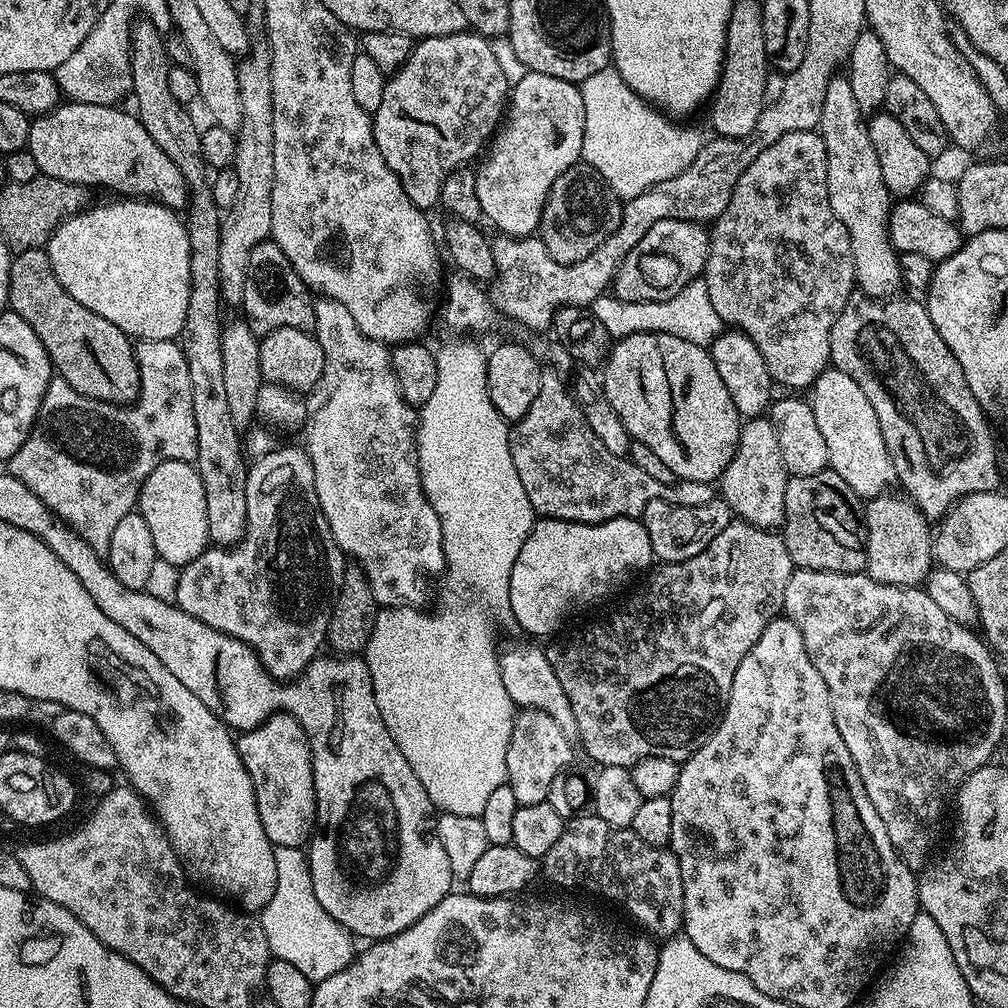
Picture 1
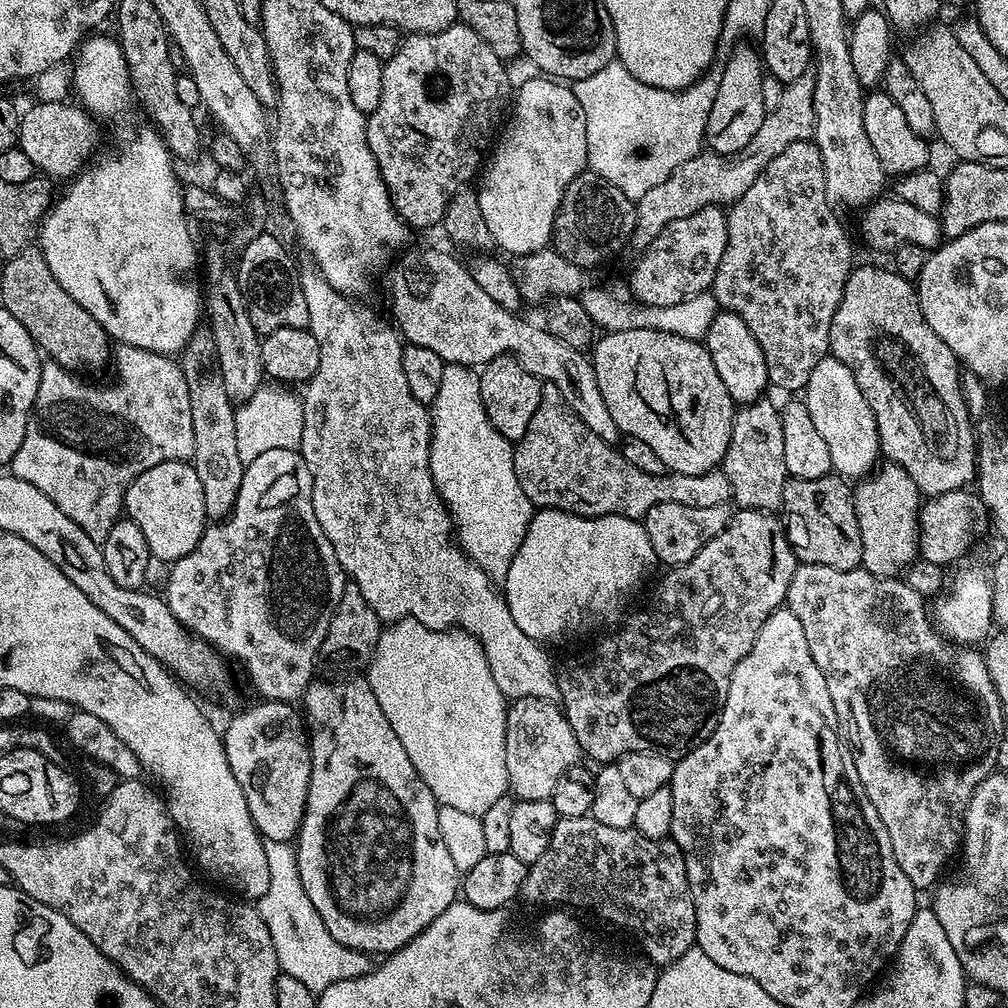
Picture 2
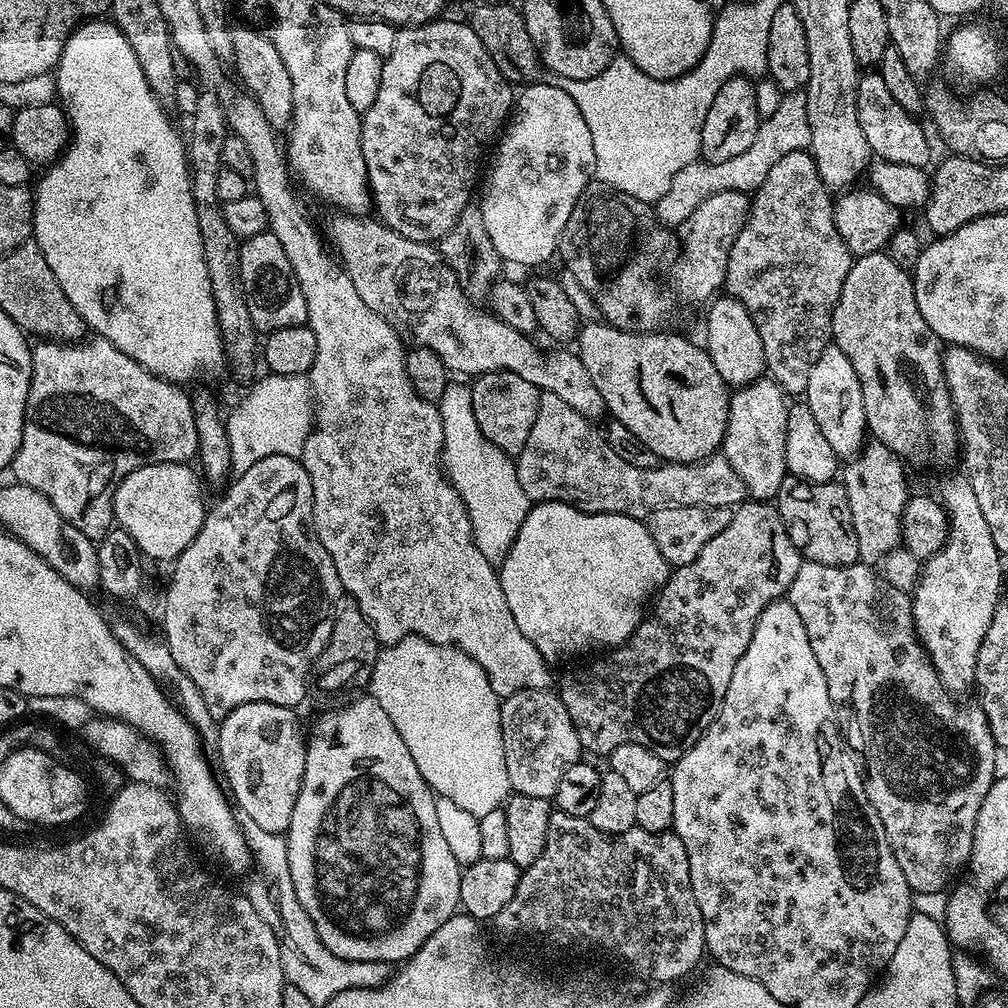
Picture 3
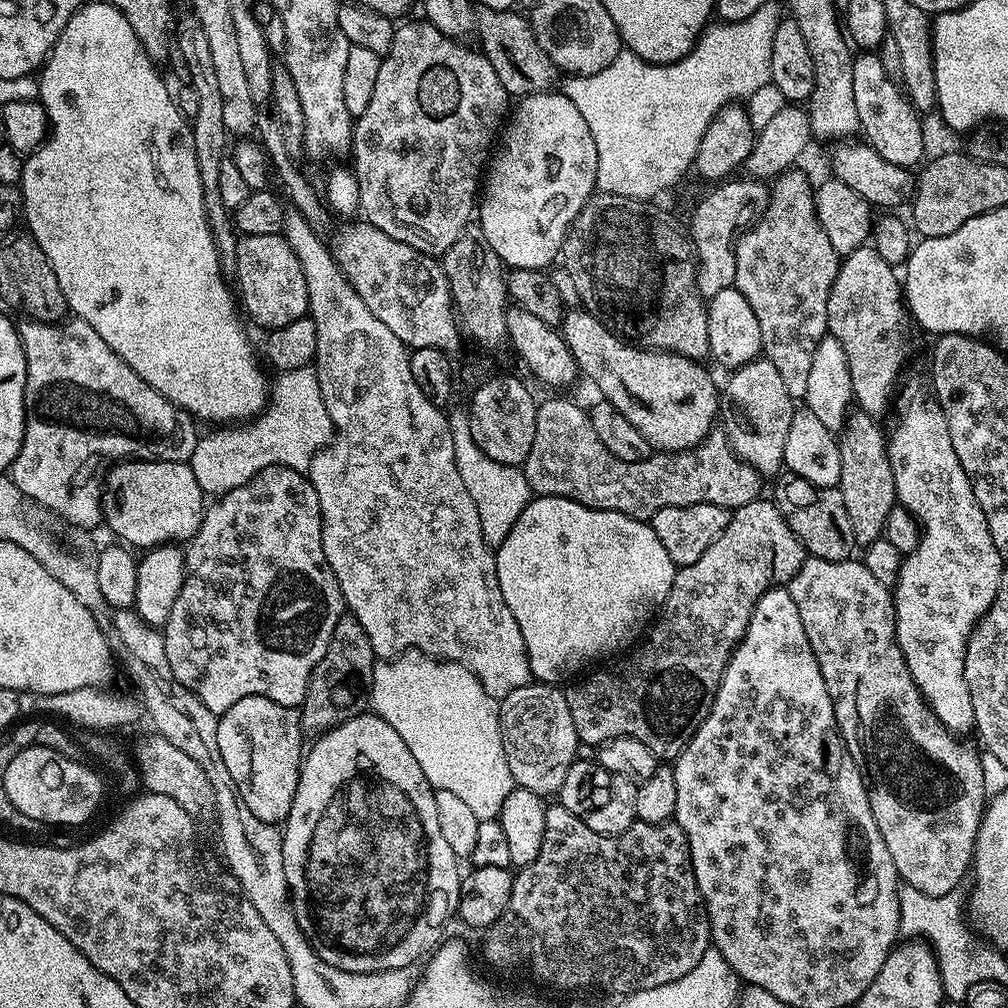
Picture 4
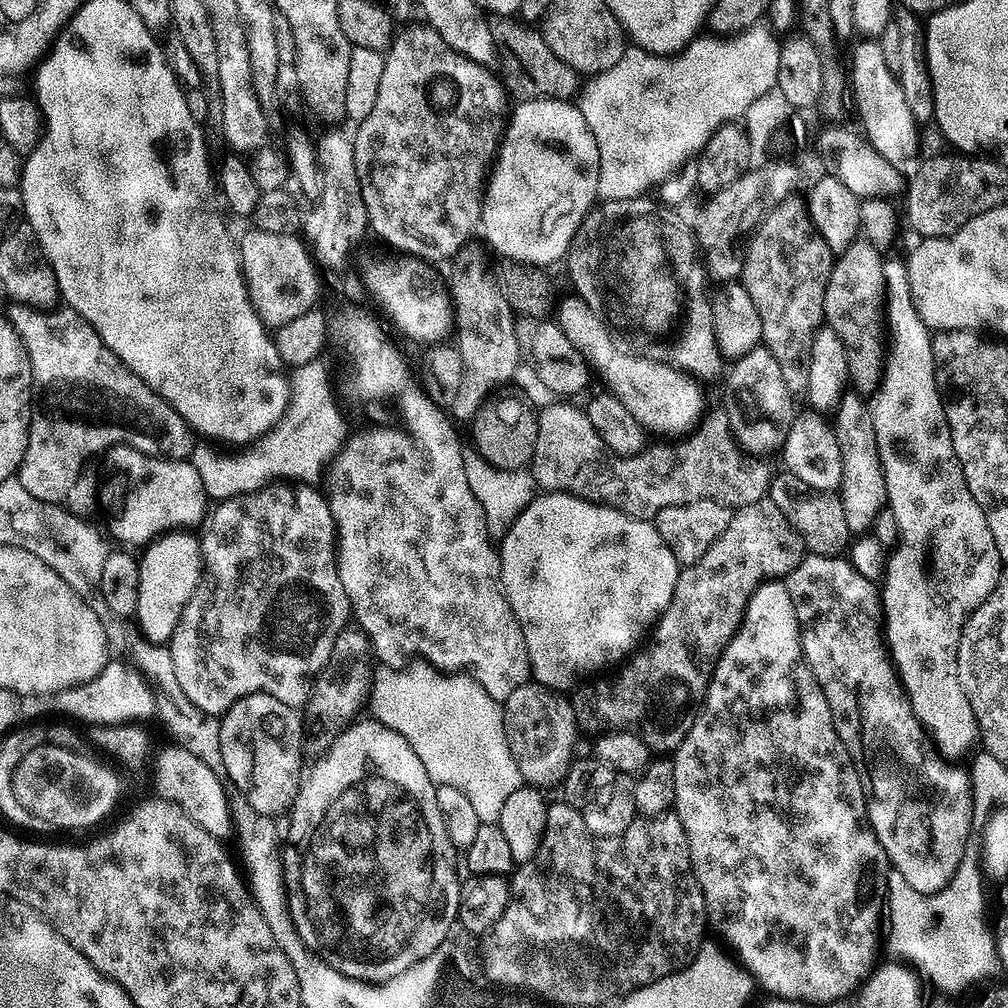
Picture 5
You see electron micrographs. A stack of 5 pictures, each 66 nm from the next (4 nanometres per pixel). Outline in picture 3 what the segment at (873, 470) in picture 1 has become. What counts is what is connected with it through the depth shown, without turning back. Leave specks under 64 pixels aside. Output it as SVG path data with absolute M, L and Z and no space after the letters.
M835 346L824 348L817 362L814 362L804 403L810 406L810 412L816 419L826 442L830 442L830 450L834 450L837 457L851 458L864 447L868 423L862 402L862 386L858 382L858 374L854 374L854 366L850 366L850 358L846 358L846 354L842 354L840 348Z

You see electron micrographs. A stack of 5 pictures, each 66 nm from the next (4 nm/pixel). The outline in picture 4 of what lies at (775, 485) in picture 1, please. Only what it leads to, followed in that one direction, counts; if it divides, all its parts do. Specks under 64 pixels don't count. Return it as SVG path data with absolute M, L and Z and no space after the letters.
M757 358L729 376L732 377L722 384L719 393L723 431L727 432L728 441L740 459L754 466L761 477L775 477L784 468L786 434L790 434L790 418L796 413L794 402L778 375L778 366L766 358Z

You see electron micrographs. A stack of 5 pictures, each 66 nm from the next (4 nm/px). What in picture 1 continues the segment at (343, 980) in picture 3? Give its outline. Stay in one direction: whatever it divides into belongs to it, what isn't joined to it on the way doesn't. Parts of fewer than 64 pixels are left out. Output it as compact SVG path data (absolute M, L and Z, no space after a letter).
M290 846L276 848L276 853L274 854L274 867L278 870L278 882L274 886L274 898L270 898L270 902L266 902L266 906L261 908L258 913L259 922L262 926L262 930L266 934L266 942L270 946L272 955L275 959L290 962L300 973L306 974L306 978L310 981L323 982L329 980L330 974L338 974L351 960L356 959L358 948L355 948L355 946L352 945L352 943L354 943L354 937L352 933L347 932L341 924L334 922L334 918L330 918L330 914L326 914L326 910L322 908L322 902L318 902L318 898L314 896L314 882L310 878L310 866L308 865L308 857L304 848L291 848Z

